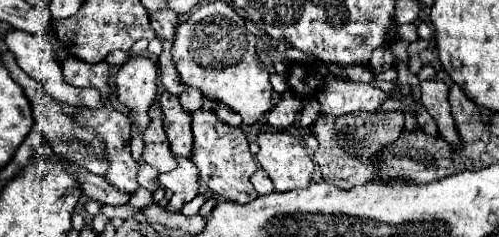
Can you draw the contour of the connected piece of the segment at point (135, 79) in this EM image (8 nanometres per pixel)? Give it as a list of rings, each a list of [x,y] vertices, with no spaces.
[[[131,57],[117,71],[115,87],[119,101],[135,115],[131,123],[145,131],[151,123],[147,111],[157,99],[157,65],[147,57]]]

